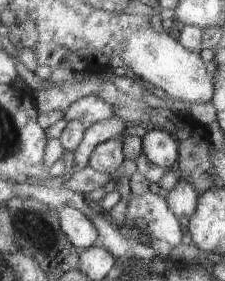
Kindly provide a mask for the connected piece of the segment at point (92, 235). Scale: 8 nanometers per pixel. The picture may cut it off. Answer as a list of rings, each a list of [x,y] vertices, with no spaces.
[[[65,206],[59,211],[60,220],[64,232],[72,239],[72,242],[82,250],[93,247],[100,236],[98,227],[78,208]]]

